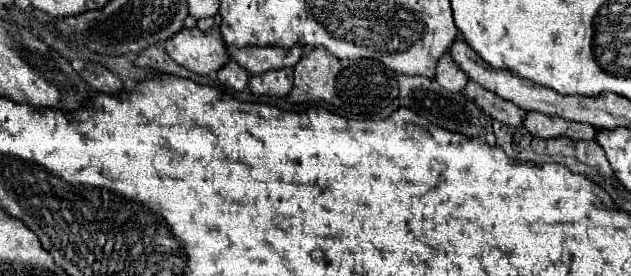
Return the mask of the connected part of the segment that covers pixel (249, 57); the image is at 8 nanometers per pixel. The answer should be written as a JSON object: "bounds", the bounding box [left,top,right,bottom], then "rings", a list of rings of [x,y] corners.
{"bounds":[228,46,302,76],"rings":[[[296,46],[292,50],[284,48],[228,48],[228,56],[238,62],[240,68],[246,68],[252,76],[268,72],[268,70],[278,70],[278,68],[292,68],[302,56],[302,48]]]}

